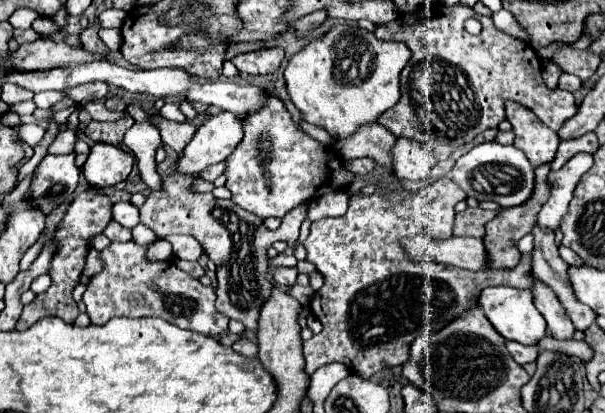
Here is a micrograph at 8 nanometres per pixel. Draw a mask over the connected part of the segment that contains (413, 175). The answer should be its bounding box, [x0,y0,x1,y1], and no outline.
[392,138,438,182]

